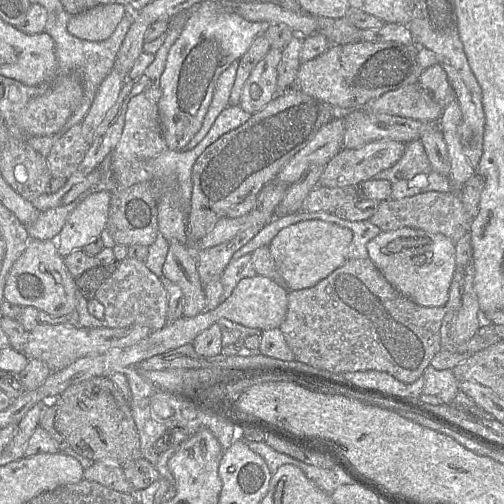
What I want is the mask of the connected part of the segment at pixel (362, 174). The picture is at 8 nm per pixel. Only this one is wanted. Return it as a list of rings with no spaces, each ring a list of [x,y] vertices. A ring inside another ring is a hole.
[[[378,140],[358,148],[342,149],[325,165],[318,186],[358,186],[398,162],[405,147],[399,141]]]

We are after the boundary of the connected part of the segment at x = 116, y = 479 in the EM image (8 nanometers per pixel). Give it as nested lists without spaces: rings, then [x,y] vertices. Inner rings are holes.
[[[94,462],[91,467],[84,469],[83,477],[115,491],[136,495],[134,487],[125,477],[123,466],[116,462]]]

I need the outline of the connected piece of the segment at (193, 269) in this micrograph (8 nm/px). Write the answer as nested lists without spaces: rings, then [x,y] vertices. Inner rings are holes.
[[[169,242],[163,275],[177,284],[184,296],[182,317],[194,317],[205,310],[206,299],[197,269],[196,250],[190,245]]]

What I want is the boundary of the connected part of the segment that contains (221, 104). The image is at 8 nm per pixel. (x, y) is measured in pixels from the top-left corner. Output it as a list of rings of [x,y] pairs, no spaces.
[[[238,61],[230,65],[219,76],[216,82],[212,101],[204,117],[202,126],[183,151],[191,150],[197,146],[207,135],[219,114],[229,105],[229,99],[234,85],[237,68]]]

